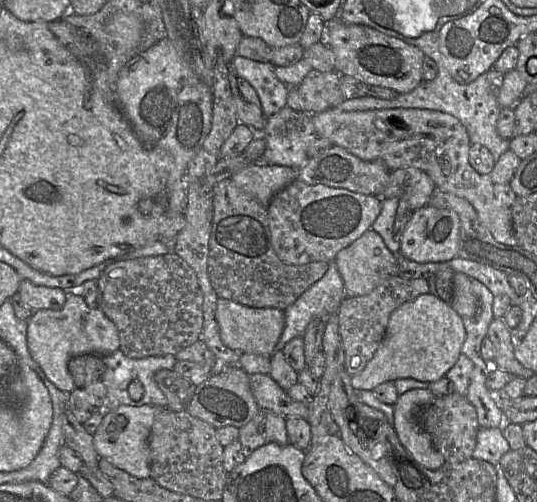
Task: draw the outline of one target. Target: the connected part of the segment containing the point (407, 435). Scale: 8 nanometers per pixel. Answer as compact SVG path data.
M411 389L399 395L394 404L393 427L401 444L413 458L429 469L437 469L444 456L415 419L418 410L431 405L438 397L429 389Z

